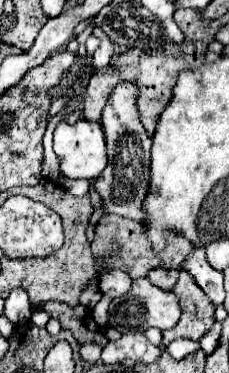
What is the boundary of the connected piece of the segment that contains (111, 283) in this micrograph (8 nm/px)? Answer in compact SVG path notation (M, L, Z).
M112 269L110 273L106 273L102 279L100 279L100 291L108 297L122 297L130 291L132 287L132 279L128 277L128 273L120 271L120 269Z

